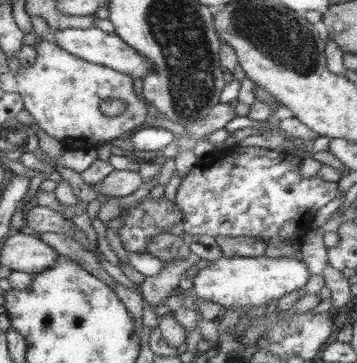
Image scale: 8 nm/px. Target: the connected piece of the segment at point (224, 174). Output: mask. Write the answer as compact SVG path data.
M252 141L248 146L236 145L226 156L214 159L207 156L193 166L184 176L177 189L175 204L183 210L181 221L189 236L248 236L262 240L266 246L280 247L287 243L301 244L303 237L311 230L316 212L338 195L338 183L316 177L304 178L300 175L303 158L293 152L283 153L267 149Z

